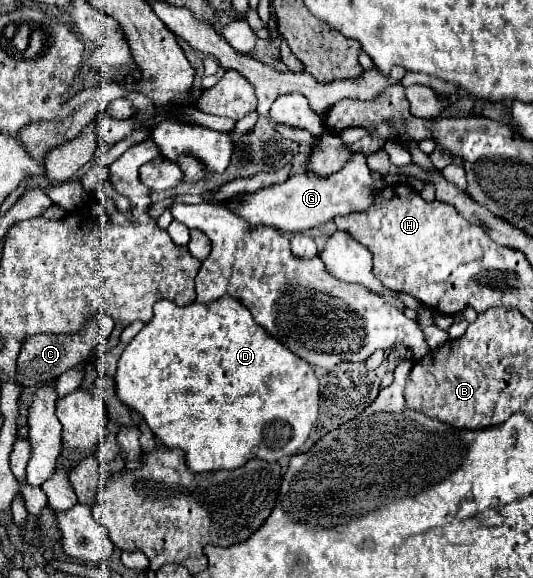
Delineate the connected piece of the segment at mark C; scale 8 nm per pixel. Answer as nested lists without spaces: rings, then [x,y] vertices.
[[[109,312],[105,314],[97,314],[85,320],[85,324],[81,326],[81,330],[77,332],[69,332],[69,334],[35,334],[31,338],[27,338],[21,346],[19,358],[17,358],[17,380],[19,384],[23,384],[25,388],[35,388],[41,386],[45,382],[51,382],[55,378],[59,378],[65,370],[77,366],[81,360],[85,360],[89,356],[89,352],[103,342],[111,330],[113,330],[115,322],[111,318]]]

